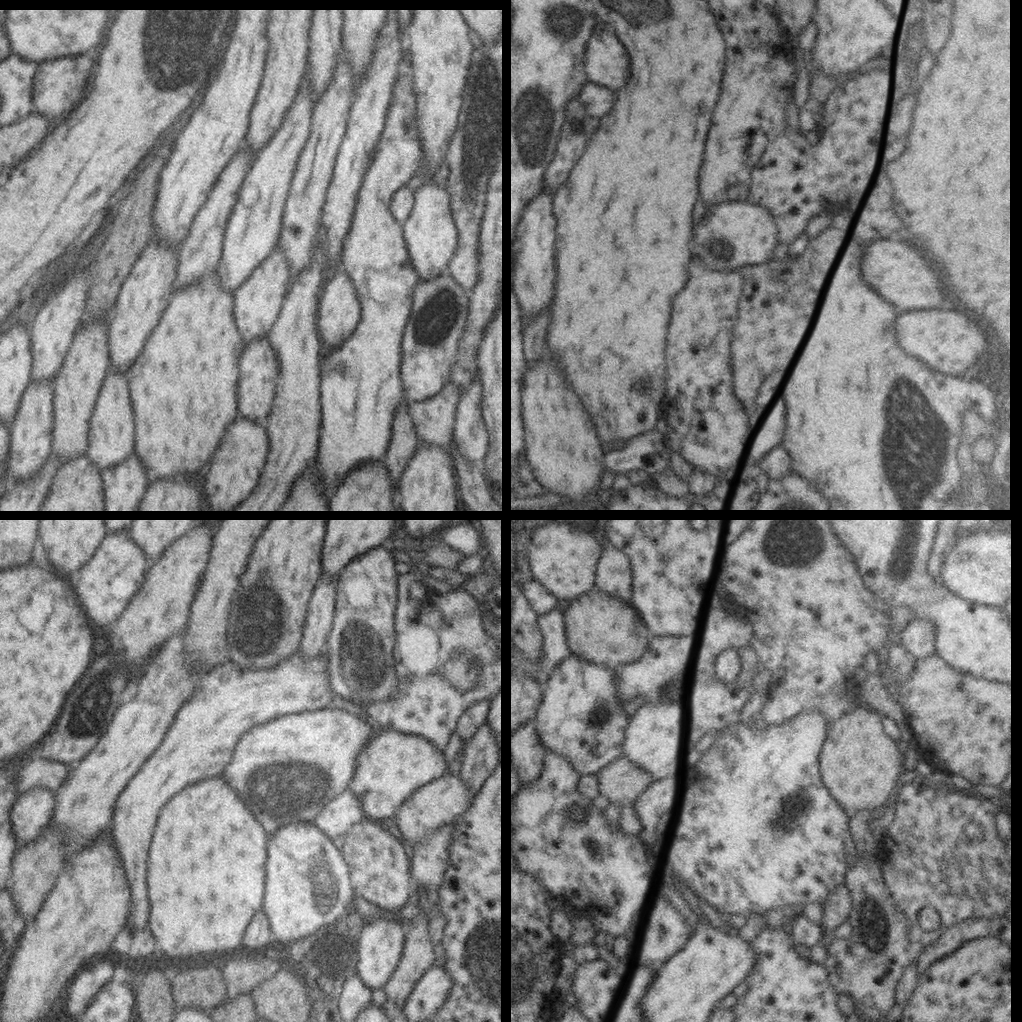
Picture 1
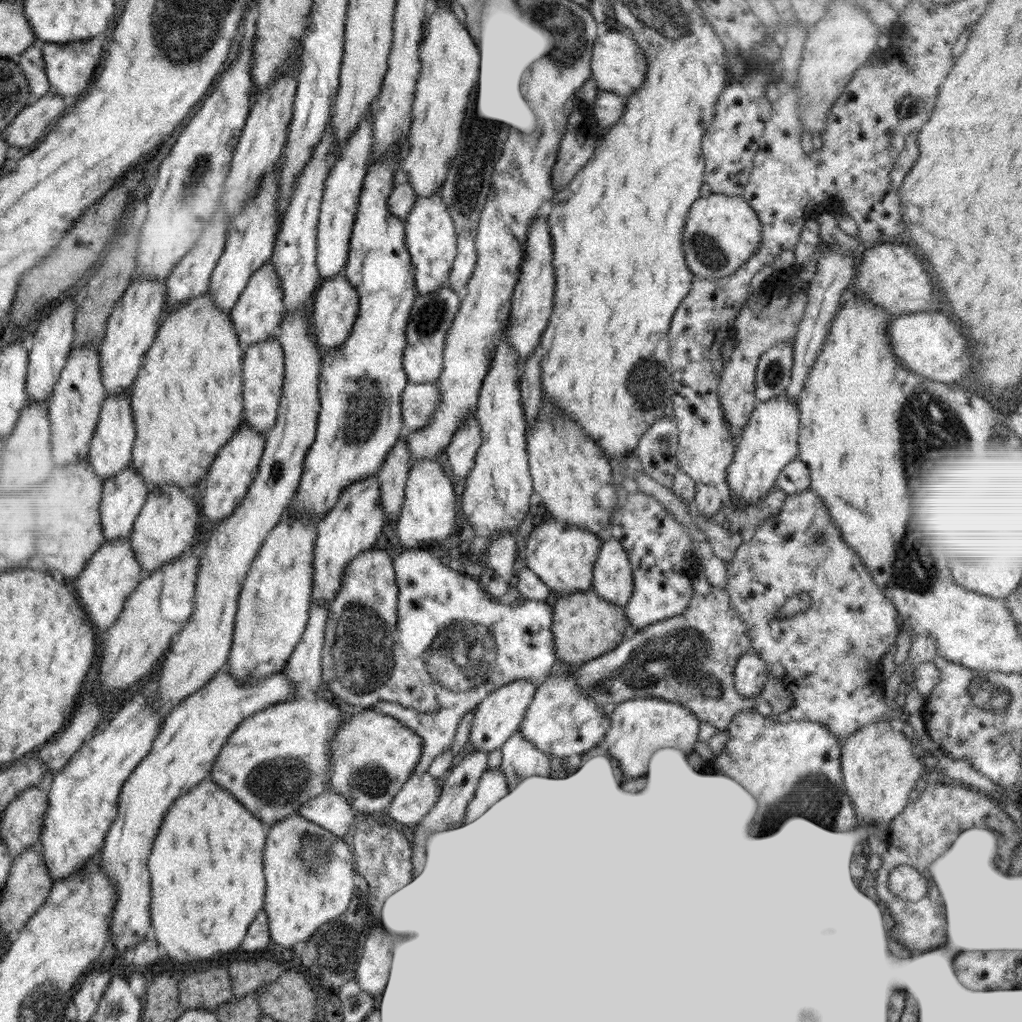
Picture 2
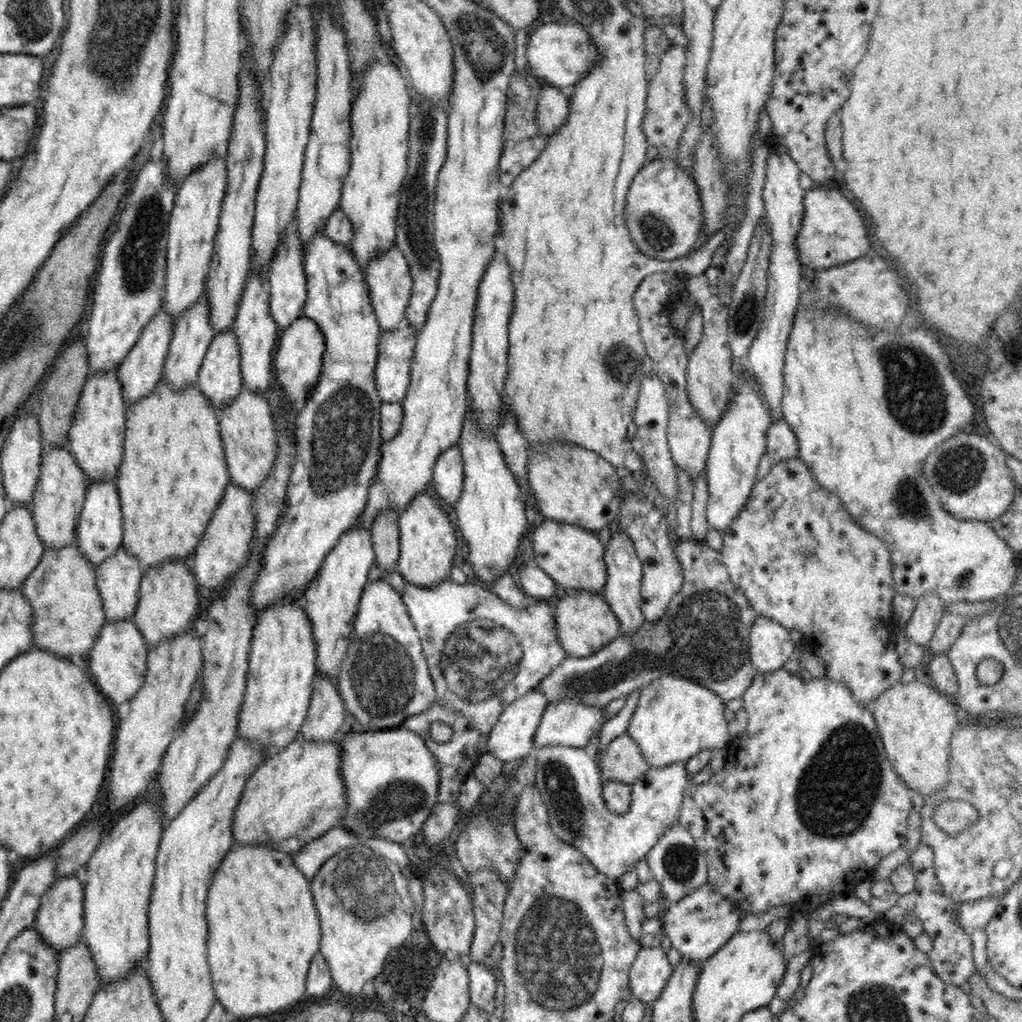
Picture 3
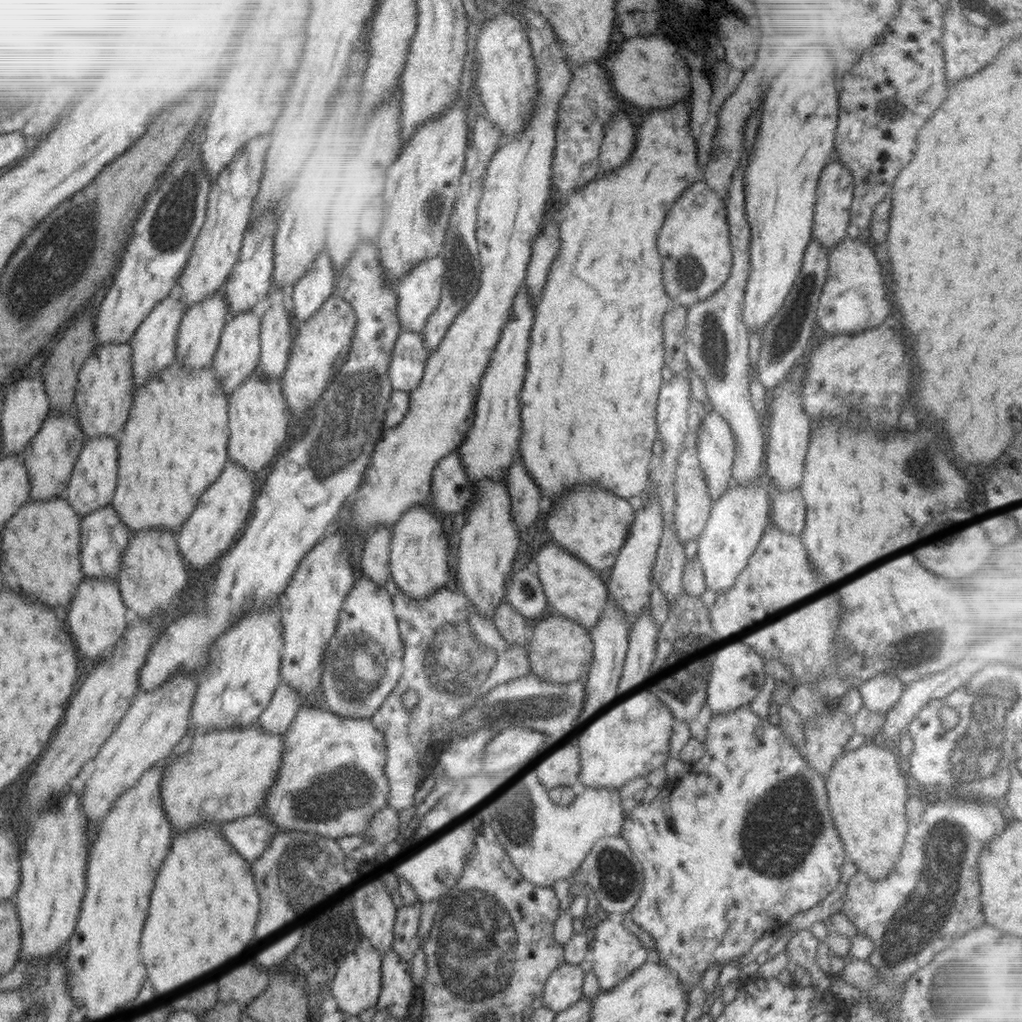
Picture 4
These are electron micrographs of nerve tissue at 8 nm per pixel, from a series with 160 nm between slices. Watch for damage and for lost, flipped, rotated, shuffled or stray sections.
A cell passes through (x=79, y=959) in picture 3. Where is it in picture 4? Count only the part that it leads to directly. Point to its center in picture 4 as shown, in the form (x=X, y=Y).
(x=1, y=947)

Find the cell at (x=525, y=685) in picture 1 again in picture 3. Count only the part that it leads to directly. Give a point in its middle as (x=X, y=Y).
(x=511, y=739)

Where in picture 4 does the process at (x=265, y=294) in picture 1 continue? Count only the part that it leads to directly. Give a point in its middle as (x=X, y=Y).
(x=239, y=350)

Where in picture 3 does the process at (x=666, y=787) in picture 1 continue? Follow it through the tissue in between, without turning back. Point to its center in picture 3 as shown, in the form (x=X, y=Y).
(x=569, y=778)

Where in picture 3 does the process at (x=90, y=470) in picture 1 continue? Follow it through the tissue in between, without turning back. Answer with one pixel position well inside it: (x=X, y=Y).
(x=68, y=610)

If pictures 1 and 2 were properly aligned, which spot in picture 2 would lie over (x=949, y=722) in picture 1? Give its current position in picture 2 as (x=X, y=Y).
(x=966, y=715)

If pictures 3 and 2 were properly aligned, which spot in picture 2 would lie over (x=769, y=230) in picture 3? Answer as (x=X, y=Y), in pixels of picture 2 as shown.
(x=809, y=273)

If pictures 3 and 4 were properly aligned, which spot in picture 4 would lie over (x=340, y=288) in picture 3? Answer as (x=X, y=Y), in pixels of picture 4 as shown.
(x=379, y=267)

